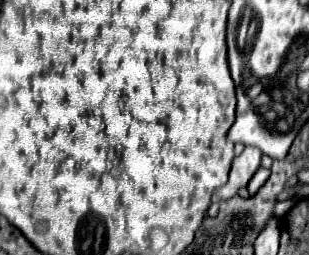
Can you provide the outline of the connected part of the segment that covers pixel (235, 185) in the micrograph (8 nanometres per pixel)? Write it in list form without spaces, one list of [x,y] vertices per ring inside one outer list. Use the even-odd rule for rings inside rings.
[[[245,148],[239,156],[233,158],[229,182],[225,186],[221,186],[215,192],[215,196],[221,200],[235,196],[239,192],[239,188],[245,188],[249,184],[249,180],[259,170],[259,166],[261,166],[261,150],[259,148]]]

